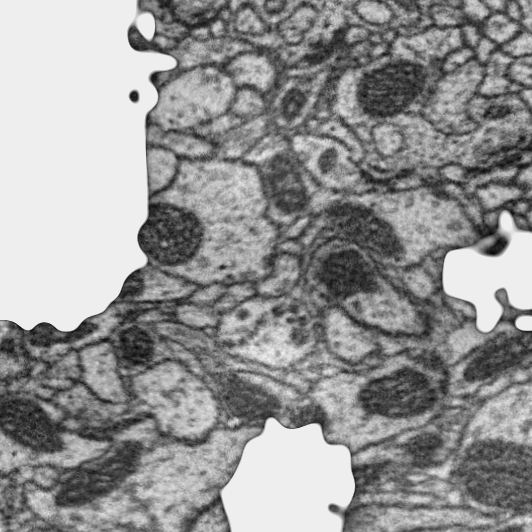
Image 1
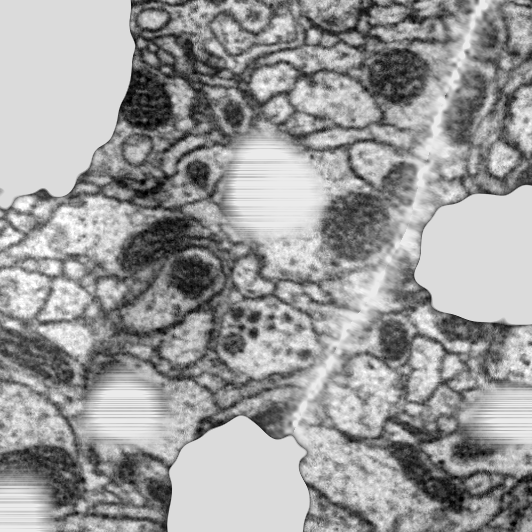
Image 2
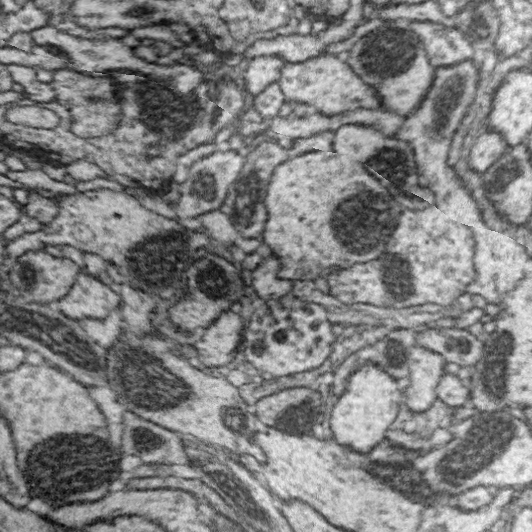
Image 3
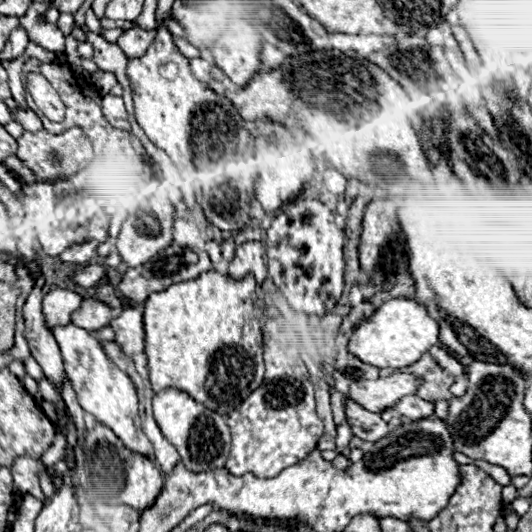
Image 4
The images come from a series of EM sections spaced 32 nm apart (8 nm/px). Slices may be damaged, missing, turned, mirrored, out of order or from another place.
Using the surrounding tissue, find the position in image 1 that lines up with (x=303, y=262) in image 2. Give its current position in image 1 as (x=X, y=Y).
(x=221, y=267)

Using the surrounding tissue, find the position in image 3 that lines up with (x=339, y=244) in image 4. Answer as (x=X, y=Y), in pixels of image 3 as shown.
(x=285, y=372)

